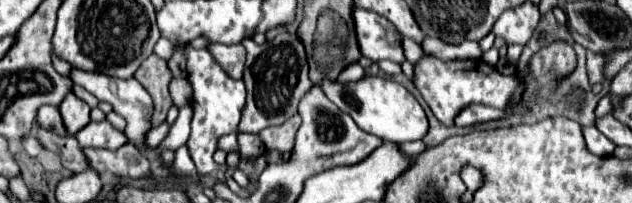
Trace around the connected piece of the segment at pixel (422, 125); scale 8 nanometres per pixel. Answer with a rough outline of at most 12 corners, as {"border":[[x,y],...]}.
{"border":[[323,78],[317,86],[361,130],[413,142],[421,104],[391,78]]}

